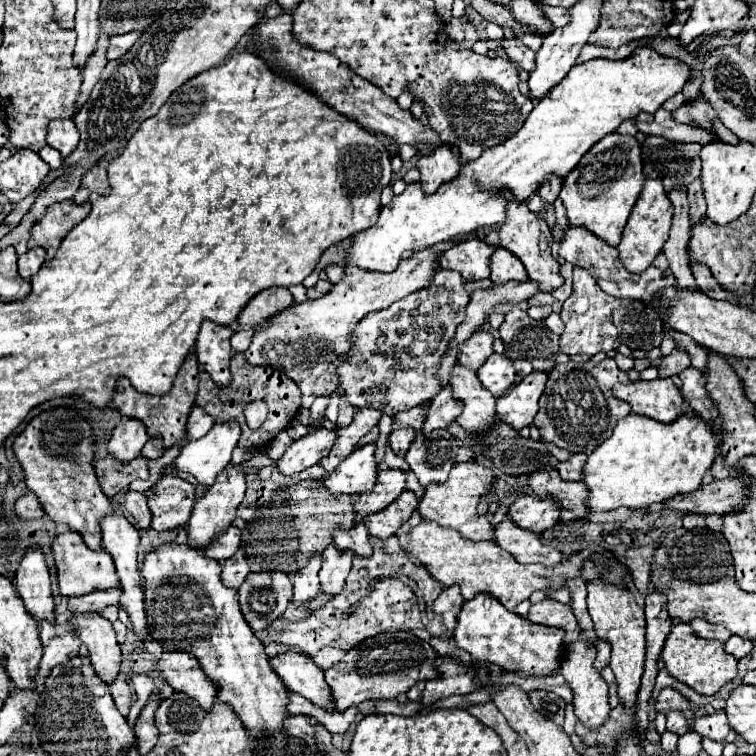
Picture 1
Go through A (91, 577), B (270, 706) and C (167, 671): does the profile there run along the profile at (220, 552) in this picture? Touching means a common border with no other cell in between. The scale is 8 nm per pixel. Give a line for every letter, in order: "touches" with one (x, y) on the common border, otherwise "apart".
A: apart
B: touches (209, 556)
C: apart

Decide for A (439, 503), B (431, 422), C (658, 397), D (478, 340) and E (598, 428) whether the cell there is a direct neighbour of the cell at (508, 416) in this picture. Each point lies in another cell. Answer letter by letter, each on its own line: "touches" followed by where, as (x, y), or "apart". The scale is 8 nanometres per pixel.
A: apart
B: apart
C: apart
D: apart
E: touches (539, 399)

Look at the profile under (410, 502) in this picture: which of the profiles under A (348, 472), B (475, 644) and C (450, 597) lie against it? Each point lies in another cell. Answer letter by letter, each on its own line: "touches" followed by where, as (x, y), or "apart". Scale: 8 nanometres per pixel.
A: apart
B: apart
C: apart

